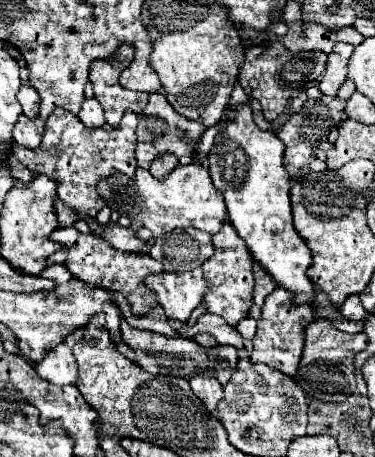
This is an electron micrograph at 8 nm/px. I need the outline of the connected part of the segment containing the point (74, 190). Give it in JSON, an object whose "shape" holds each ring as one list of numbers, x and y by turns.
{"shape":[[56,109,46,121,41,146,36,149,48,151,56,161,56,177,50,179,56,179,60,184,57,191,58,198,74,211,78,211,80,215,96,217,96,213,104,205,104,201,96,195,98,179,104,175,112,175,116,171,124,175,132,175,138,167,134,157,136,127,138,127,138,117,132,111,126,111,118,127,104,125,92,131,84,127,76,115,64,109]]}

